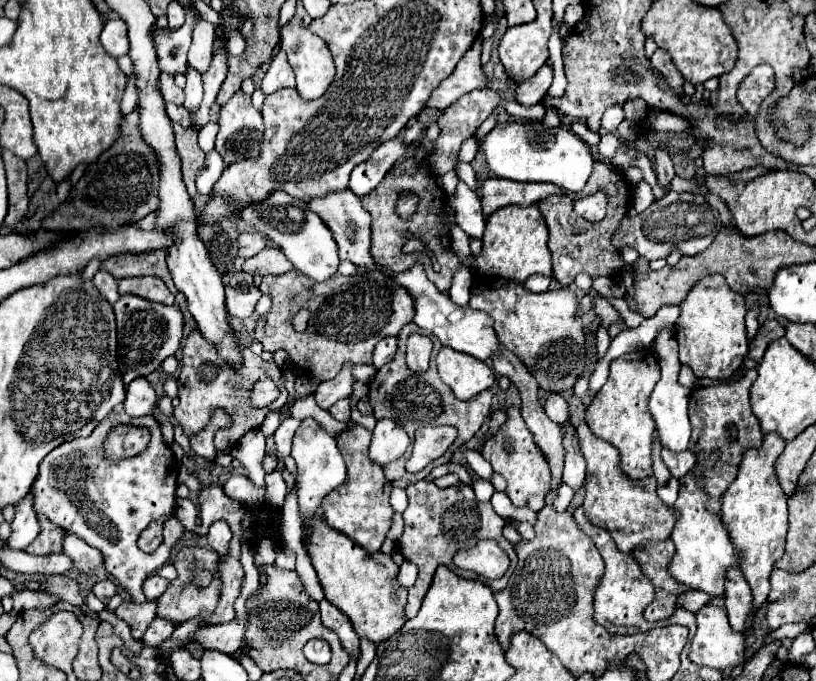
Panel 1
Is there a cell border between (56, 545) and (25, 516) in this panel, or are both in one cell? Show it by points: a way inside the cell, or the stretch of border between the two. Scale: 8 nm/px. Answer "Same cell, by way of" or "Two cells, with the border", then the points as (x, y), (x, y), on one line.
Two cells, with the border (25, 550), (38, 537), (38, 534), (41, 532), (41, 526), (37, 515)

